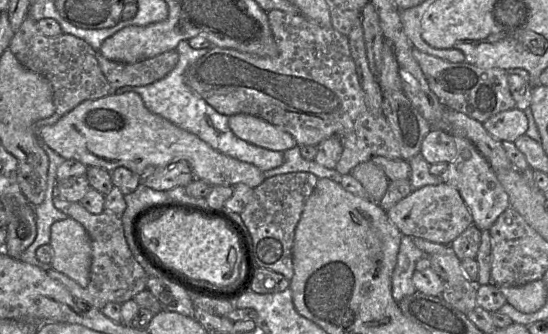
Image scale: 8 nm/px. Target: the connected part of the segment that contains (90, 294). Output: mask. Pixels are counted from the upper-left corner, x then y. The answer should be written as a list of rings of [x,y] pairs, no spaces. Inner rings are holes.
[[[75,159],[65,160],[56,171],[53,203],[58,210],[65,213],[69,218],[82,224],[90,236],[92,260],[89,283],[86,287],[82,287],[65,274],[54,269],[48,270],[47,273],[49,277],[63,284],[74,297],[101,310],[109,302],[122,304],[133,299],[135,295],[146,289],[149,276],[137,262],[129,248],[120,217],[106,209],[100,214],[92,214],[80,202],[69,202],[60,197],[57,181],[85,175],[87,170],[88,166]]]

